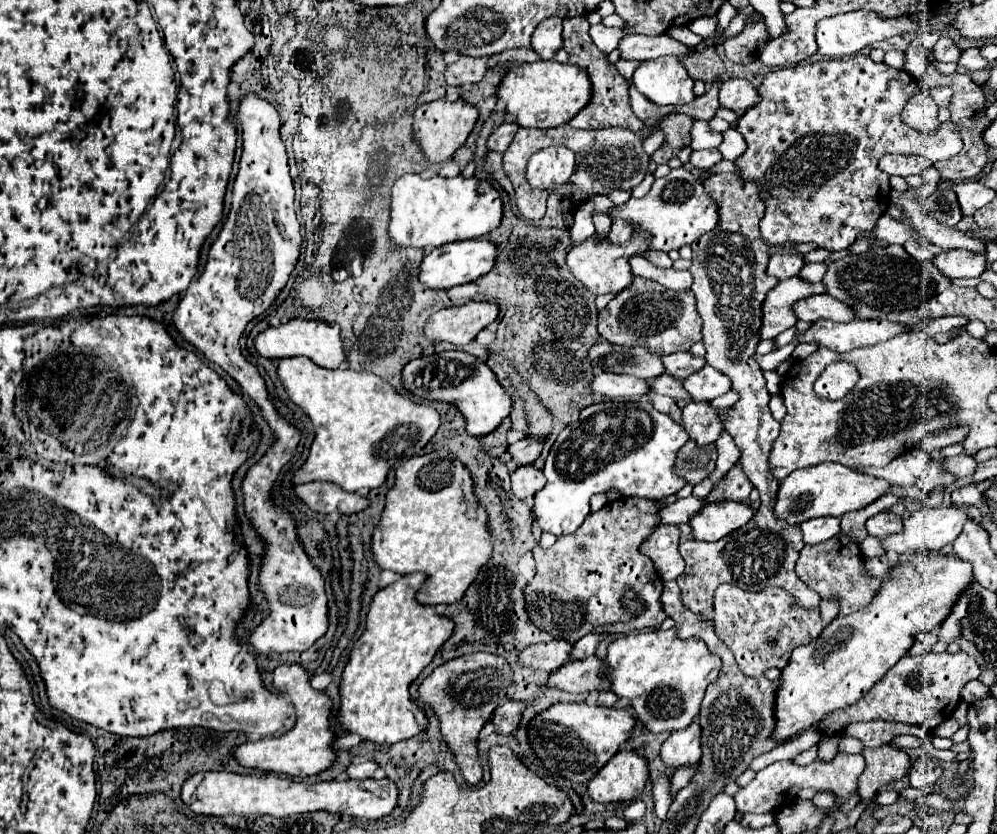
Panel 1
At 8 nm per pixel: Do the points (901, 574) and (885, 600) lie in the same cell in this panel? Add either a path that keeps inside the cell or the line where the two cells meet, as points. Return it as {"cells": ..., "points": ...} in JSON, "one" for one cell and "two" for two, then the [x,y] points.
{"cells":"one","points":[[892,587]]}

